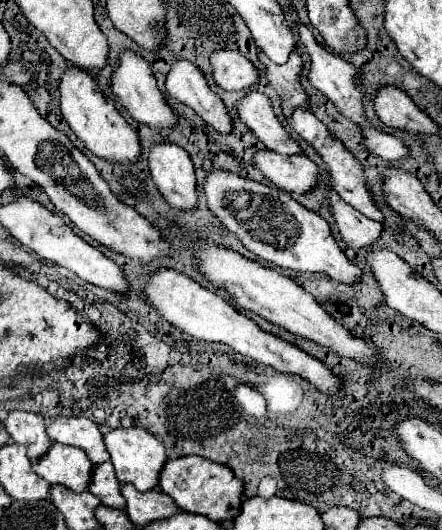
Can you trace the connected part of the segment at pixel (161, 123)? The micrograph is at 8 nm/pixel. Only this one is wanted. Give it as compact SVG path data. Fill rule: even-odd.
M124 49L118 57L118 65L110 77L110 89L116 95L116 99L128 109L128 113L154 129L172 129L176 123L176 113L166 105L164 95L156 87L156 77L152 73L152 65L136 51Z

